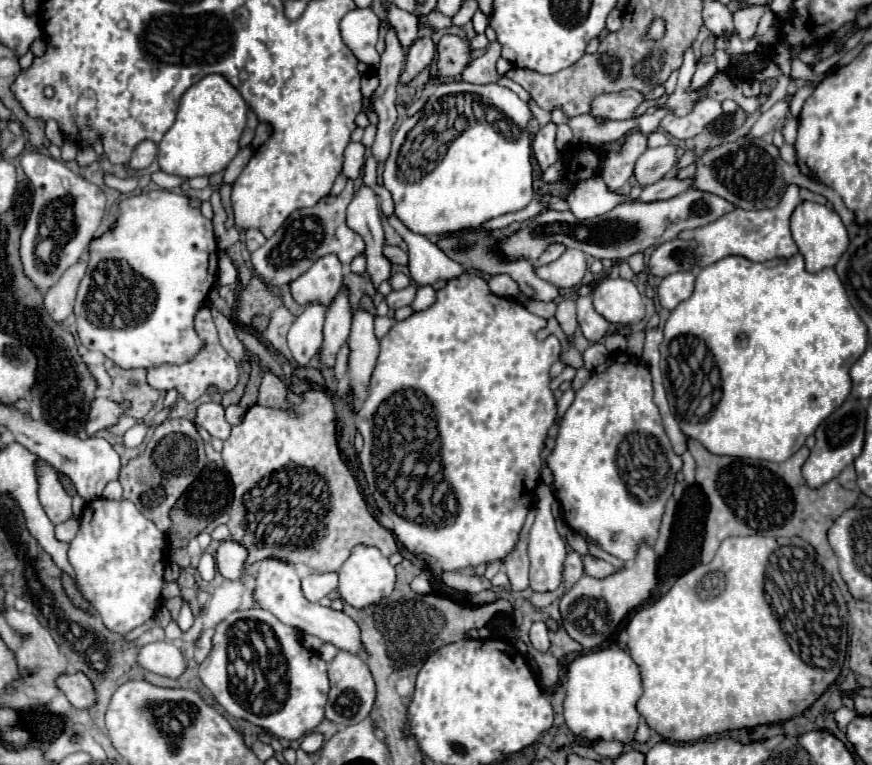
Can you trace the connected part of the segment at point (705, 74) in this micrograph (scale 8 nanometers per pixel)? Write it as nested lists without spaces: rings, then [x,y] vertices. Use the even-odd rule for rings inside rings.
[[[702,57],[696,65],[696,73],[688,85],[688,91],[694,91],[700,85],[704,85],[712,77],[712,69],[716,69],[716,59],[714,57]]]

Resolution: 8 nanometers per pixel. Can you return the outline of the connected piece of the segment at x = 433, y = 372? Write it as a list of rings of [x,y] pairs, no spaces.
[[[462,273],[456,279],[450,279],[446,287],[436,291],[436,301],[418,313],[412,313],[408,319],[394,323],[388,335],[380,339],[380,355],[372,373],[370,395],[362,409],[358,411],[366,419],[366,429],[372,435],[372,441],[364,441],[360,451],[360,465],[368,481],[368,491],[374,497],[376,505],[384,515],[388,515],[394,523],[394,535],[400,543],[406,545],[410,553],[418,553],[426,559],[426,563],[434,569],[460,571],[464,567],[476,567],[480,563],[504,561],[516,547],[520,539],[520,531],[524,527],[526,515],[534,503],[536,487],[540,479],[542,457],[540,449],[544,449],[544,441],[548,429],[556,419],[556,399],[550,389],[550,367],[560,359],[560,341],[554,335],[540,337],[546,327],[546,319],[530,313],[522,303],[508,297],[498,297],[490,291],[486,279],[474,273]]]

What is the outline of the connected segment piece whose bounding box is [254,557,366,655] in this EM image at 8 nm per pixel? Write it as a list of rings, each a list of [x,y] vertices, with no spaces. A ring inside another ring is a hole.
[[[268,557],[268,559],[260,561],[258,575],[256,575],[254,597],[258,601],[258,607],[272,611],[286,625],[296,627],[296,629],[304,629],[304,633],[316,635],[322,641],[332,643],[334,647],[338,647],[342,651],[348,651],[348,653],[354,653],[354,655],[364,655],[366,653],[366,647],[364,647],[362,637],[360,637],[358,623],[342,611],[334,611],[332,607],[322,607],[320,603],[310,603],[300,591],[300,579],[298,579],[292,563],[282,561],[282,559],[274,559],[274,557]]]

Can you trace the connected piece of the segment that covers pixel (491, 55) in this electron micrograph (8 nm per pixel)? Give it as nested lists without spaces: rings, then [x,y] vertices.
[[[498,43],[488,45],[486,53],[478,59],[474,59],[464,71],[462,71],[462,81],[468,83],[496,83],[500,79],[496,71],[496,61],[500,57],[500,47]]]

